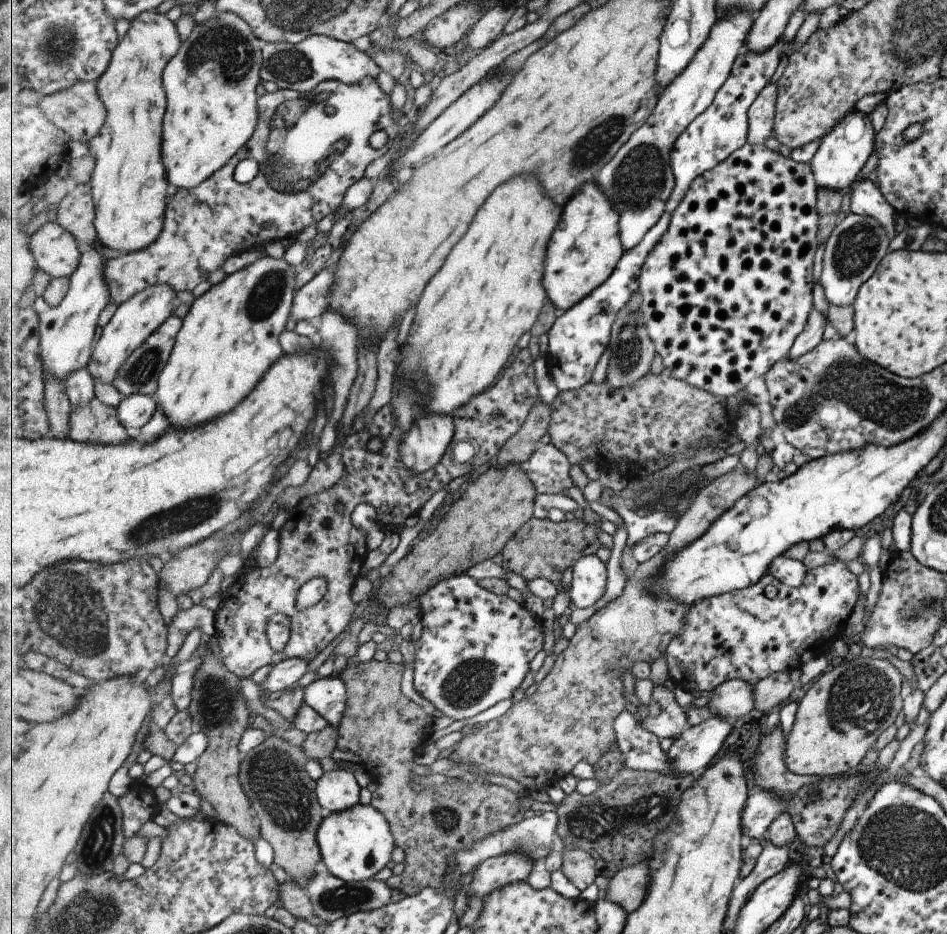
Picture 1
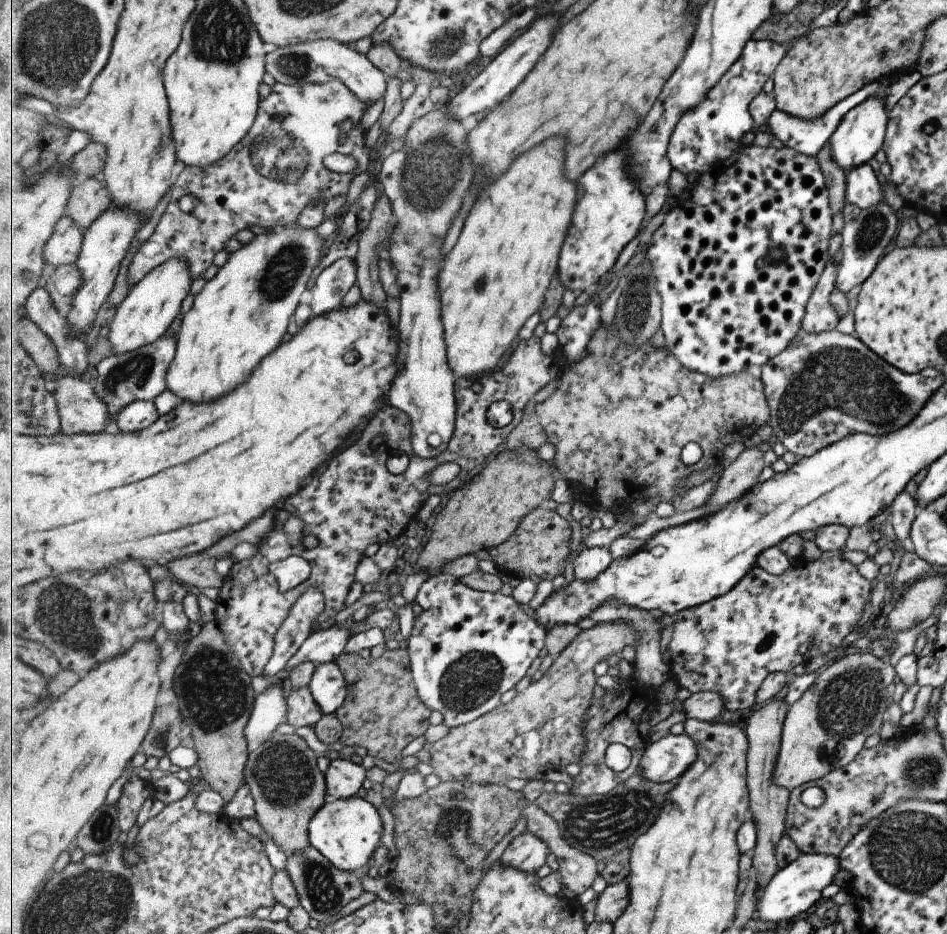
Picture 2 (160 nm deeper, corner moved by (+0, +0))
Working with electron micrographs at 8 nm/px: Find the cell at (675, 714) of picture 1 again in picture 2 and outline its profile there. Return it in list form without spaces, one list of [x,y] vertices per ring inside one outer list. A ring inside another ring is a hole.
[[[607,601],[600,606],[591,618],[599,622],[610,623],[611,621],[626,621],[629,626],[636,632],[636,656],[633,664],[635,672],[633,676],[639,682],[652,685],[658,688],[663,682],[668,680],[671,674],[671,666],[669,663],[663,662],[663,652],[661,652],[661,630],[664,624],[661,618],[662,614],[657,611],[646,611],[637,607],[622,605],[617,601]]]

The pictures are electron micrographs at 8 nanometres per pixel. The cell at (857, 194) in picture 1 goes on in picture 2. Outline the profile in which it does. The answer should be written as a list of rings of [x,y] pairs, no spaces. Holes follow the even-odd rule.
[[[868,163],[854,166],[845,172],[847,202],[864,209],[882,200],[879,182]]]

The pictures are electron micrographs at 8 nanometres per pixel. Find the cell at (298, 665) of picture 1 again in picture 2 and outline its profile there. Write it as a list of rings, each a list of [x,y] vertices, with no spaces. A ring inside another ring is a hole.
[[[344,623],[313,632],[296,656],[288,663],[284,676],[288,678],[289,672],[305,661],[317,662],[319,665],[336,661],[347,648],[349,637],[349,631],[345,628]]]

